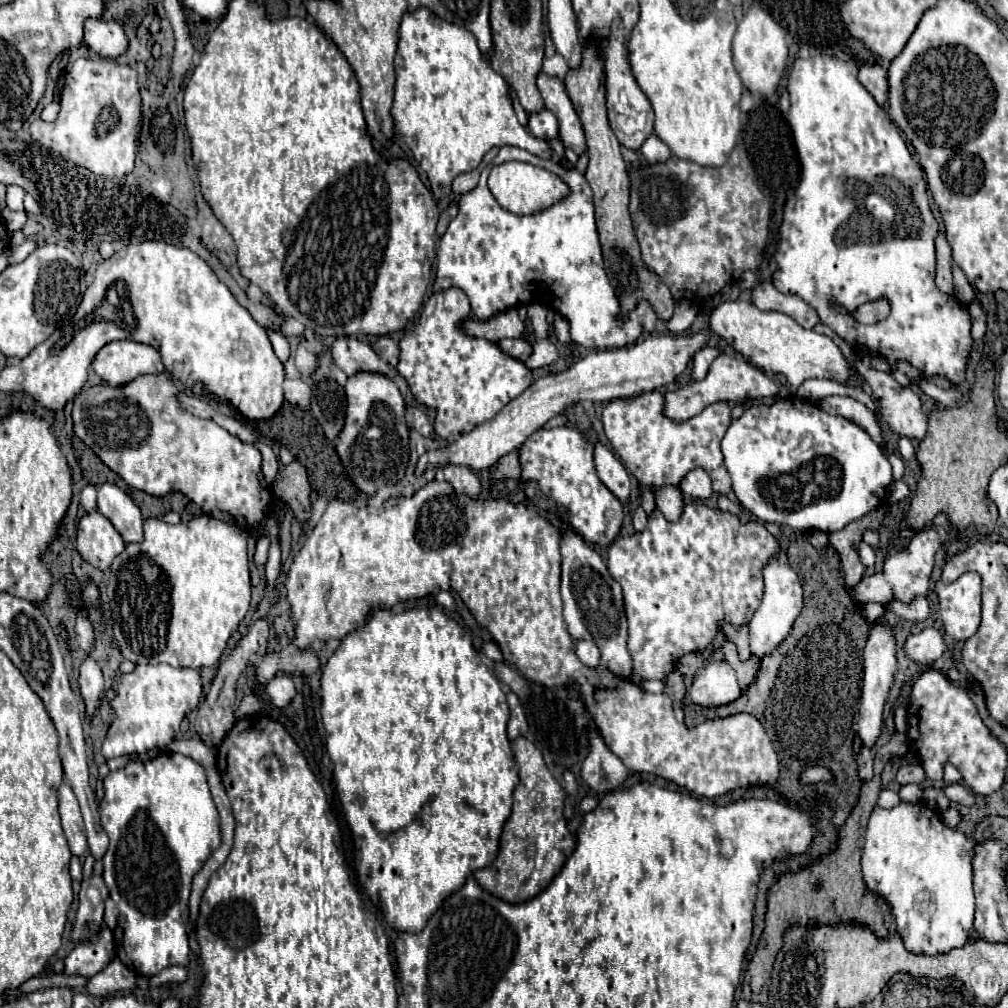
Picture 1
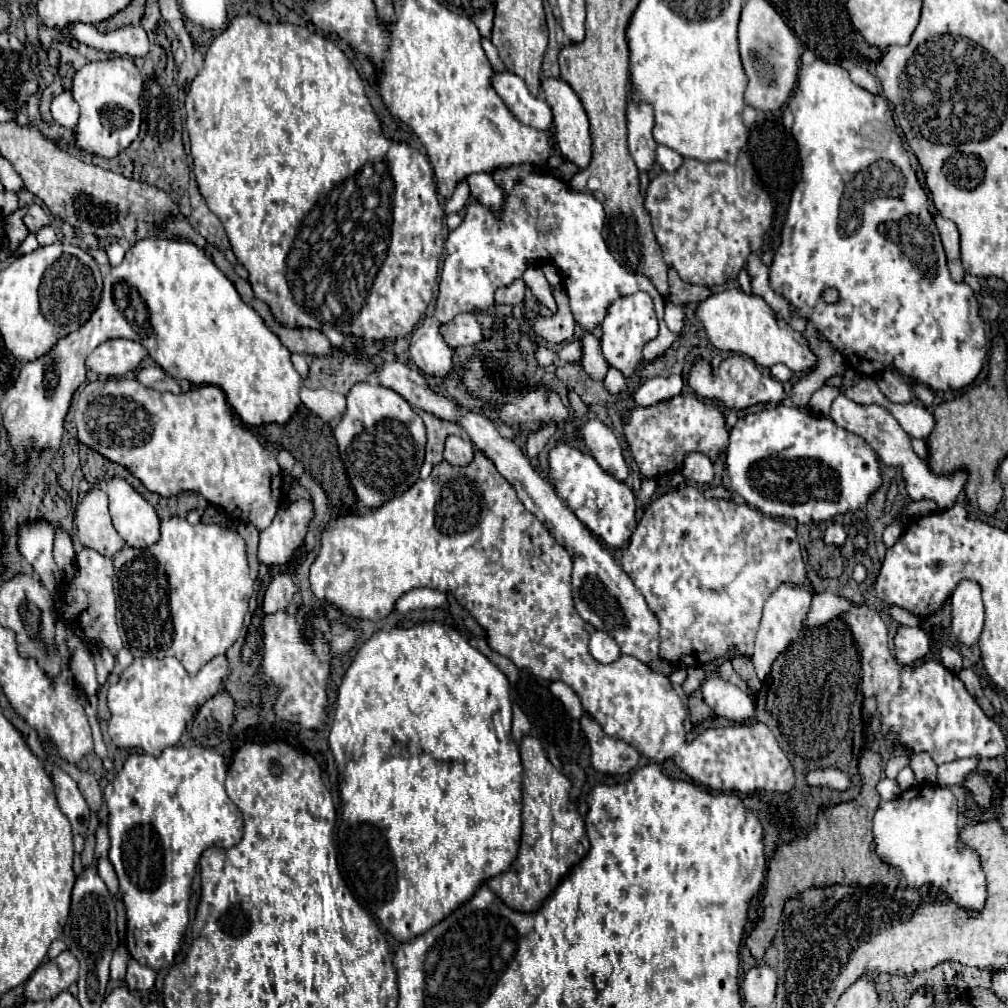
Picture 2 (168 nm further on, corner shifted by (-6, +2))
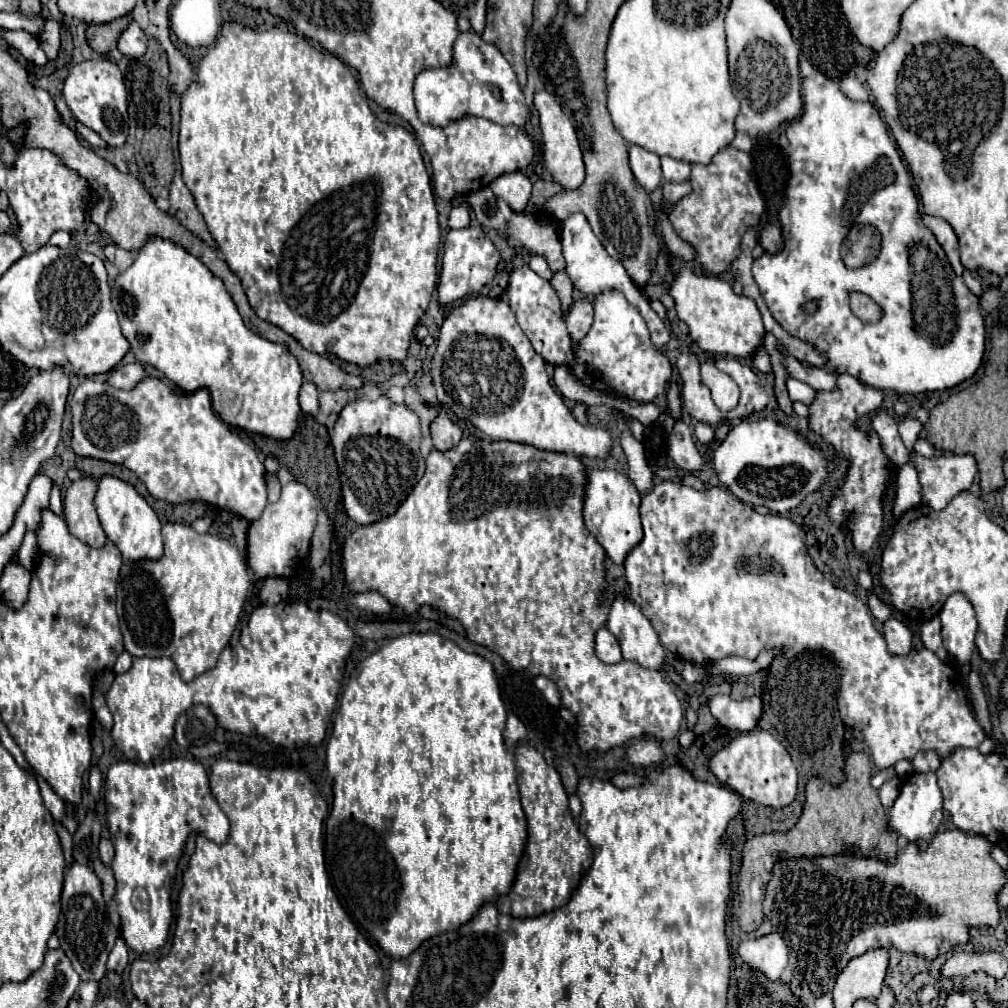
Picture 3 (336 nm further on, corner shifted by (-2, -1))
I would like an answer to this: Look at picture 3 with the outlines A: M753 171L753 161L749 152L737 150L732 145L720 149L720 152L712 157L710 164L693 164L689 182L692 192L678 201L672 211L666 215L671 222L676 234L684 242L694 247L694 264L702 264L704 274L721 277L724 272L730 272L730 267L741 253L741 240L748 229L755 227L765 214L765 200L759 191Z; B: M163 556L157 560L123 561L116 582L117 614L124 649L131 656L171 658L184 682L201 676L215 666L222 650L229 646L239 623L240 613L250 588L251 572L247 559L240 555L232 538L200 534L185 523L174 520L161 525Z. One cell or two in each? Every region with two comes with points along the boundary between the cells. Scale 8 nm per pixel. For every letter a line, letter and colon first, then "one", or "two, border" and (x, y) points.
A: one
B: one

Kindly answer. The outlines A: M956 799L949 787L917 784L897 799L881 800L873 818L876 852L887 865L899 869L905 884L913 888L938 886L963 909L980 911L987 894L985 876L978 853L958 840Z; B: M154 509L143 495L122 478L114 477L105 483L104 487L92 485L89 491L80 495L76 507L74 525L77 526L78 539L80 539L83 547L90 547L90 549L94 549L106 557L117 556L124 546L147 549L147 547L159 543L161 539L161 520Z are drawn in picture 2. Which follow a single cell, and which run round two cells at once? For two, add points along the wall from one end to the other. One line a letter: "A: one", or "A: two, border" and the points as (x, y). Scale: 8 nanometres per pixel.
A: one
B: two, border (104, 487), (103, 489), (108, 498), (108, 513), (111, 524), (125, 545)

